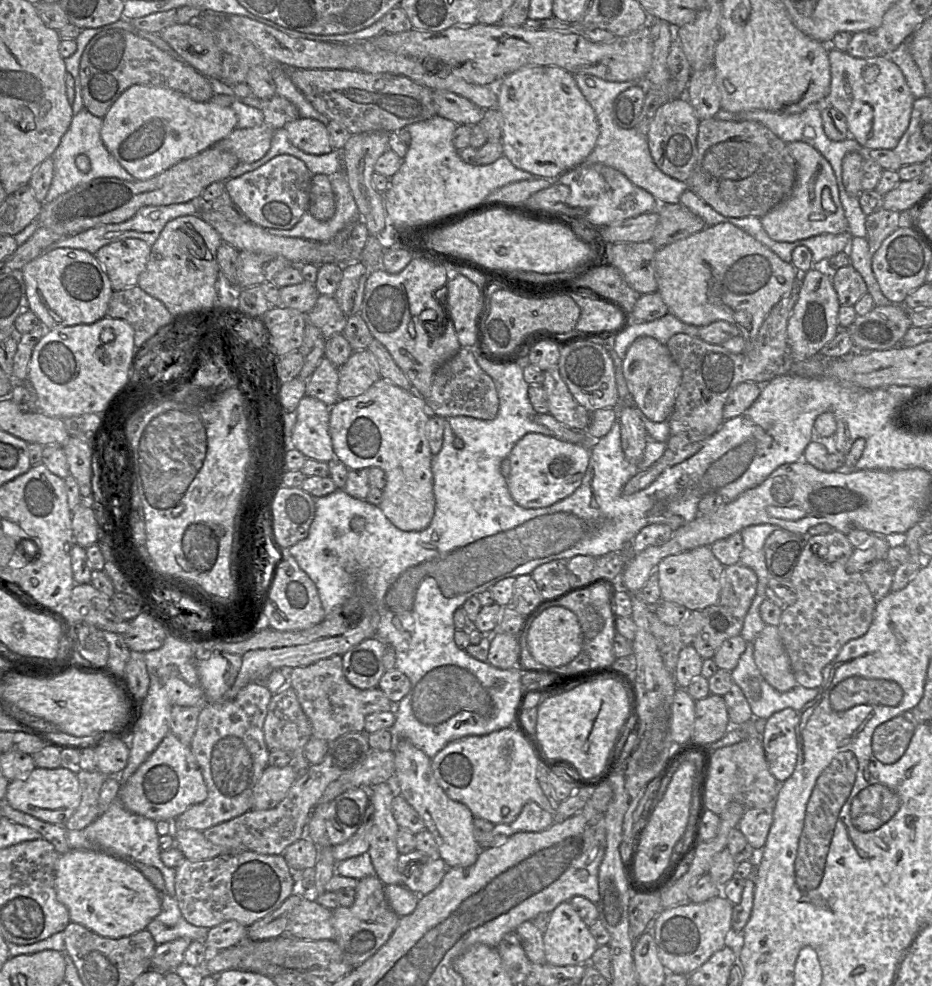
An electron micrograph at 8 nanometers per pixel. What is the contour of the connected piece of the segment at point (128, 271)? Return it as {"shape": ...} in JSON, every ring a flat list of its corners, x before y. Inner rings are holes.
{"shape":[[125,238,102,246,95,254,113,291,137,285,146,267,151,246,138,238]]}

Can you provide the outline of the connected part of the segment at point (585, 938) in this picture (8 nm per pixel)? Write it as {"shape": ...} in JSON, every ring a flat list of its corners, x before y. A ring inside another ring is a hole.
{"shape":[[562,902,550,912,543,944,546,962,554,966,586,965,598,948,570,902]]}

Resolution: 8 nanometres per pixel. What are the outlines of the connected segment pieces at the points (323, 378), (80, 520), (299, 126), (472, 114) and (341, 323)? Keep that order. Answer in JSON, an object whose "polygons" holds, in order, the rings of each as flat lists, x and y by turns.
{"polygons":[[[326,357,321,359,306,381,306,395,320,400,328,407,338,402,338,368]],[[93,496,82,497,80,504,72,512,72,530,75,543,86,548,98,542,97,522,92,510]],[[298,118,284,127,289,141,299,150,313,155,328,154,333,149,326,126,313,118]],[[433,90,432,100,438,116,457,125,474,125,483,117,483,109,465,97,446,90]],[[319,295,314,308,306,316,307,323,319,328,326,339,342,333,348,318,334,295]]]}

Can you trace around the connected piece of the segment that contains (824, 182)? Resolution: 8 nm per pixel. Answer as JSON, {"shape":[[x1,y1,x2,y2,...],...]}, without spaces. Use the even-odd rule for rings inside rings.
{"shape":[[795,141,787,145,796,164,796,181,788,198,760,218,768,236,777,242,795,242,821,234,848,231,836,177,829,162,807,143]]}

